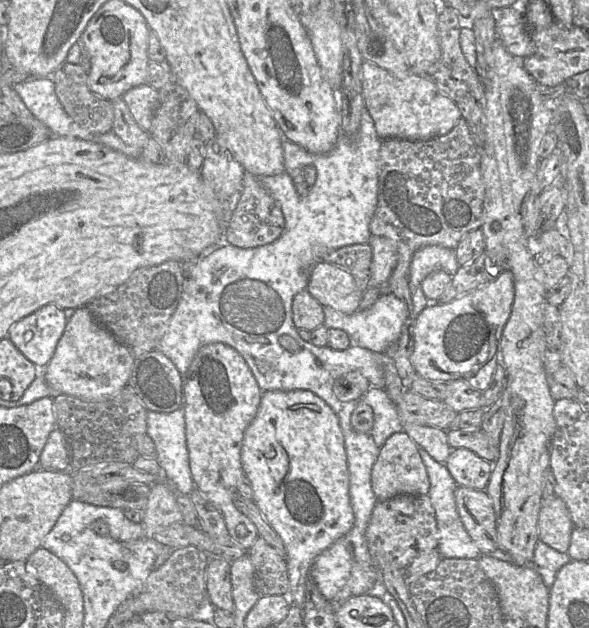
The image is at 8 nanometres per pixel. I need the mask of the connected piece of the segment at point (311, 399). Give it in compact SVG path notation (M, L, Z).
M309 390L262 392L258 412L244 435L241 465L251 482L253 501L284 543L290 584L288 596L293 605L301 608L305 602L307 578L316 558L354 525L339 419L330 406Z

